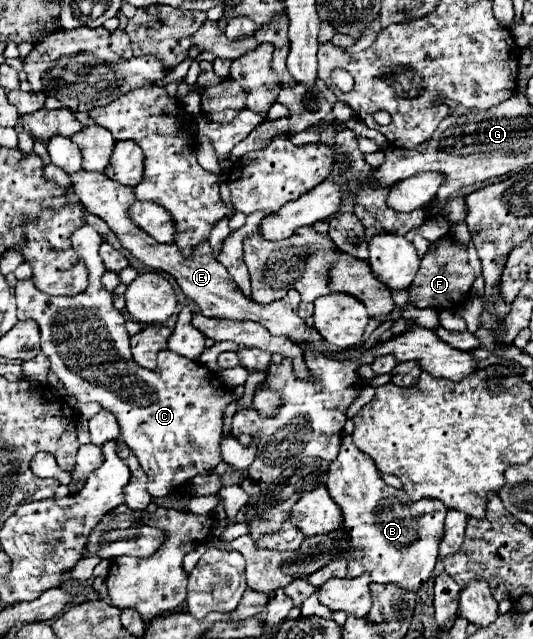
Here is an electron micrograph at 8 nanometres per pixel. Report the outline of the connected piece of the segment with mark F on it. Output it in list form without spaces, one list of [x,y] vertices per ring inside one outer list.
[[[450,234],[442,236],[438,242],[430,244],[428,252],[422,258],[422,266],[416,274],[416,280],[410,288],[410,304],[416,308],[452,308],[458,304],[458,296],[466,298],[476,280],[474,268],[468,264],[466,244],[454,242]]]

